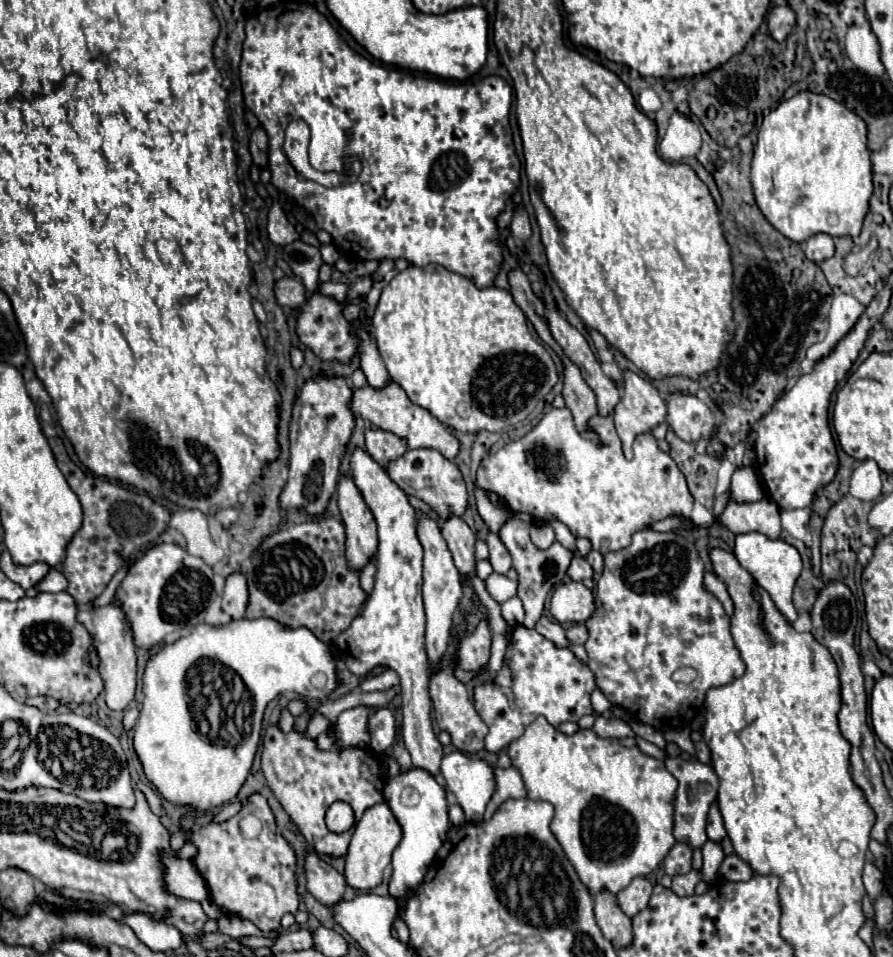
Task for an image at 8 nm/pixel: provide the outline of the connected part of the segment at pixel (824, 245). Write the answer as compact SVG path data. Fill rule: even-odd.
M814 235L808 241L802 243L802 251L806 257L814 263L822 263L824 259L830 259L834 255L834 239L830 235Z

